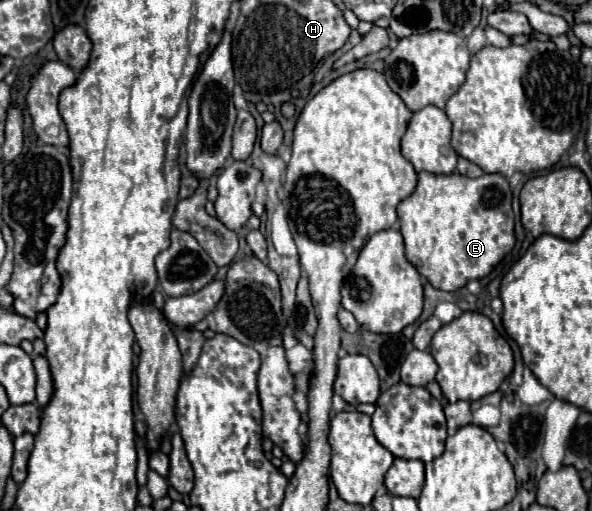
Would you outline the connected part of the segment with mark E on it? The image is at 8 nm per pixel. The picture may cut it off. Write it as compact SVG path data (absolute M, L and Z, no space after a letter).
M429 172L419 174L415 192L397 206L401 236L405 240L405 256L417 268L421 276L437 290L459 290L469 280L485 278L515 246L515 216L511 208L511 188L501 174L483 174L479 178L467 178L459 172L437 176Z

